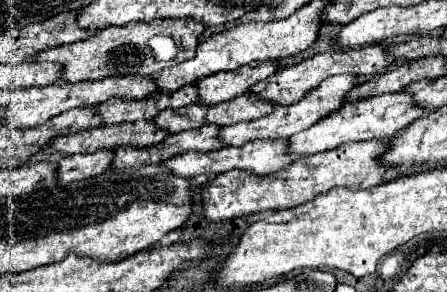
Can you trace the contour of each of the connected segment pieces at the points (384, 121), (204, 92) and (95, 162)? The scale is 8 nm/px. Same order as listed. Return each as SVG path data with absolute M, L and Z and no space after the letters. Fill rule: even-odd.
M396 92L396 94L382 94L374 98L366 98L362 102L346 102L340 110L324 116L318 120L314 126L294 134L294 138L288 140L288 152L290 156L306 156L306 154L316 154L324 150L332 150L334 146L342 142L362 142L362 140L388 140L396 132L404 130L410 122L420 118L424 112L414 106L410 94L406 92Z
M250 62L238 70L224 70L218 74L210 74L200 78L194 86L198 90L200 104L218 104L232 100L240 94L246 94L250 86L262 78L268 78L278 70L278 62Z
M98 150L92 154L74 154L58 160L56 182L70 184L76 180L86 180L108 170L112 162L112 150Z

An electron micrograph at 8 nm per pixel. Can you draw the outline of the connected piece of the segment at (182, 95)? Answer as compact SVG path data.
M182 86L180 90L172 92L170 98L174 98L174 108L182 108L182 106L194 104L196 102L196 98L194 98L194 86Z

